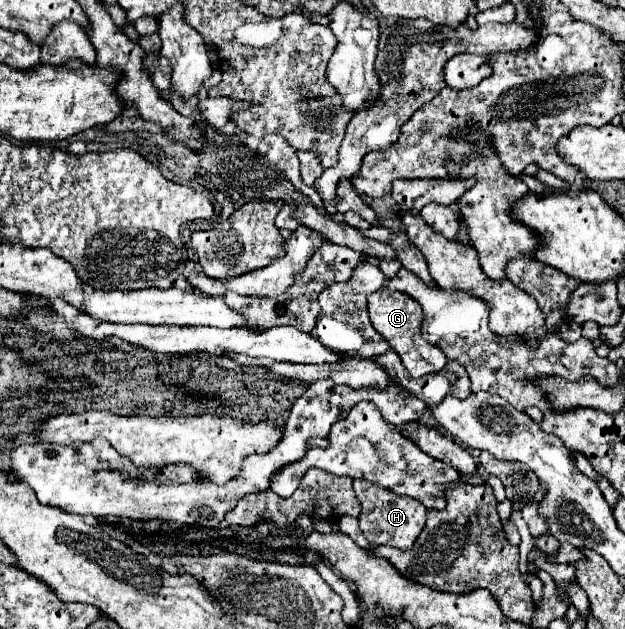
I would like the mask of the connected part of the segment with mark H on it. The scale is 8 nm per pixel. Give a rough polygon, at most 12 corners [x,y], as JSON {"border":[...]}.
{"border":[[353,480],[359,524],[373,548],[413,548],[425,506]]}

